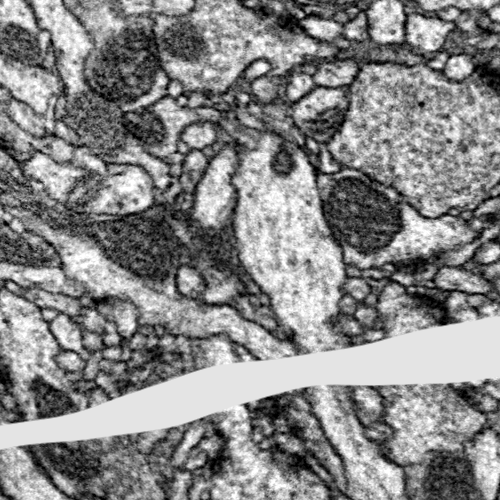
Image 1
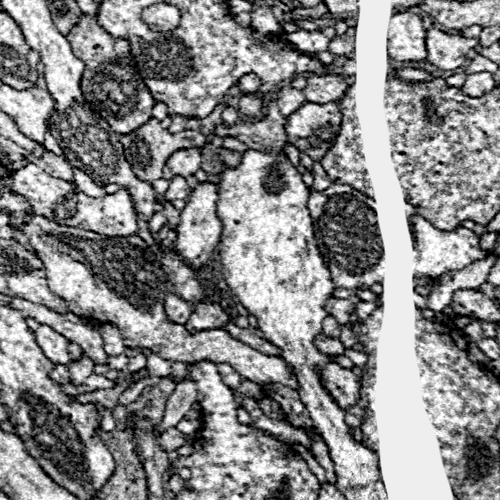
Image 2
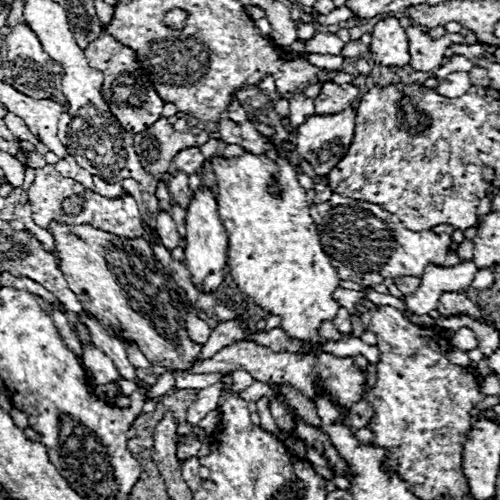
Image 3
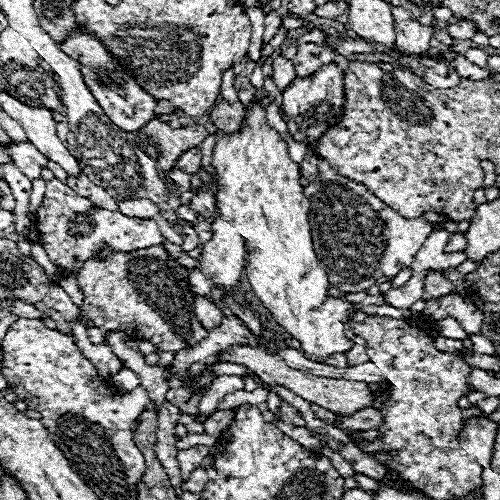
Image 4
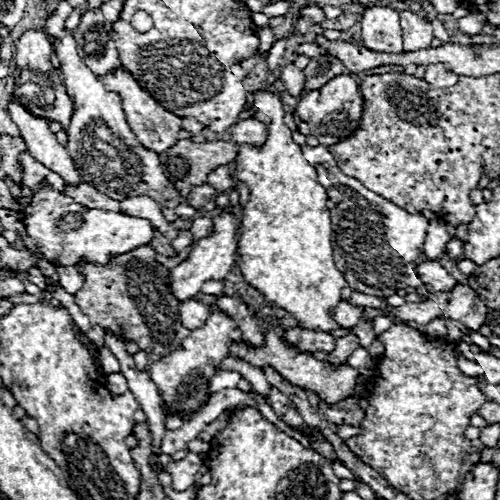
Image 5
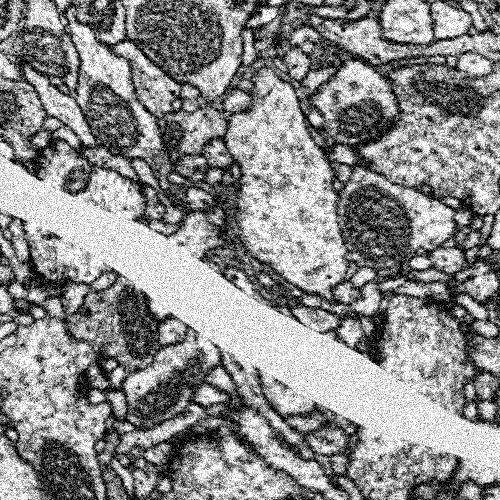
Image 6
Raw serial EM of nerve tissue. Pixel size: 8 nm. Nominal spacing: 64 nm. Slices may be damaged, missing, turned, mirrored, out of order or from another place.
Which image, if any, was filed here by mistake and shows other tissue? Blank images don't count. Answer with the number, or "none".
none

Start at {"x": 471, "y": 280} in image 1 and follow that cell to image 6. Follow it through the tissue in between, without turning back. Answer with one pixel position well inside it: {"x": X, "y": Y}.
{"x": 447, "y": 259}

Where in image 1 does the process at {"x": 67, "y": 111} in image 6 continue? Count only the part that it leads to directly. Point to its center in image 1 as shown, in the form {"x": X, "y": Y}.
{"x": 35, "y": 86}

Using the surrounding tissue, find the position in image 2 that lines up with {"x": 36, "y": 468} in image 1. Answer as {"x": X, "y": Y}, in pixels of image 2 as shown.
{"x": 27, "y": 458}

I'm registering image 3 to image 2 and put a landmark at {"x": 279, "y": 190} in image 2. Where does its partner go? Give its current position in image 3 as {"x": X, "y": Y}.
{"x": 281, "y": 199}

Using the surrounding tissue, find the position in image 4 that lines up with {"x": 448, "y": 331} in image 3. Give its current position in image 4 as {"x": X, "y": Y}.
{"x": 435, "y": 319}

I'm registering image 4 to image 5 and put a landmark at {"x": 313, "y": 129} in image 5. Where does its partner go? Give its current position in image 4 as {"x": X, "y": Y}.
{"x": 301, "y": 122}

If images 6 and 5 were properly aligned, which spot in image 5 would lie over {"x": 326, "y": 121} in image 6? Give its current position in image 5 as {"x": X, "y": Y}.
{"x": 312, "y": 126}

